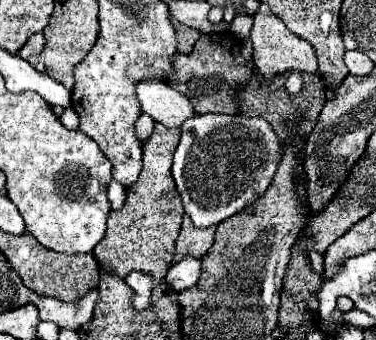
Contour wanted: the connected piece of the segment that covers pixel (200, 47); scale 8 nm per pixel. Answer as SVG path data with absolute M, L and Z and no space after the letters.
M211 33L201 35L189 55L175 53L171 57L173 75L169 85L183 93L197 115L207 113L235 113L235 85L241 85L251 75L253 67L241 55L241 41L233 39L231 33Z

